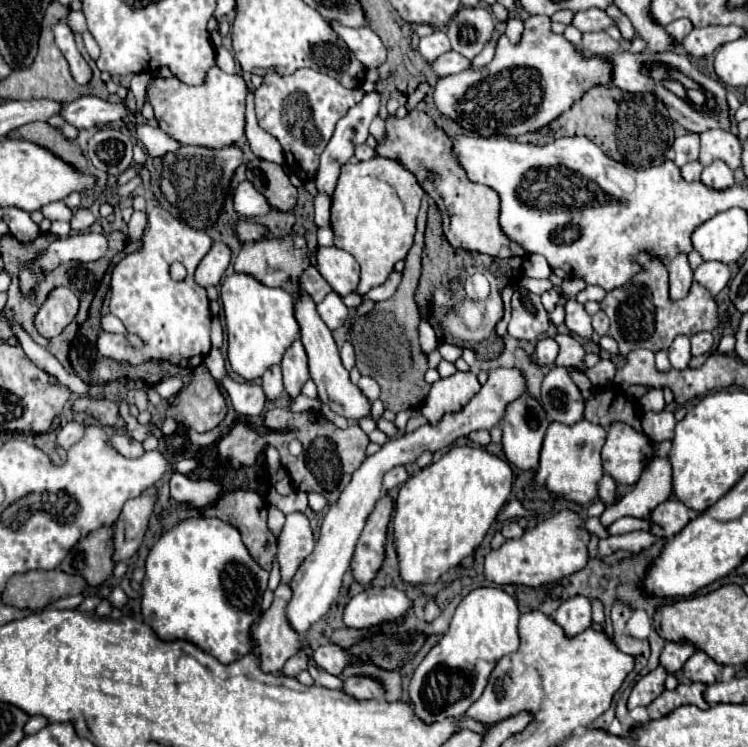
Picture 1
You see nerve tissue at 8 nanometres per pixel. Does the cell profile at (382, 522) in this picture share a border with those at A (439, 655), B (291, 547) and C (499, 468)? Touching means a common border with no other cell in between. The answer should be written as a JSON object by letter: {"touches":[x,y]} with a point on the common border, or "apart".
{"A":"apart","B":"apart","C":{"touches":[393,511]}}

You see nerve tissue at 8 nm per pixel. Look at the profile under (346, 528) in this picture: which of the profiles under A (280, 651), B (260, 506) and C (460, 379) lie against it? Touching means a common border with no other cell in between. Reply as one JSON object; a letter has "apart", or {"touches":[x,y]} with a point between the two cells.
{"A":{"touches":[286,613]},"B":"apart","C":{"touches":[457,410]}}

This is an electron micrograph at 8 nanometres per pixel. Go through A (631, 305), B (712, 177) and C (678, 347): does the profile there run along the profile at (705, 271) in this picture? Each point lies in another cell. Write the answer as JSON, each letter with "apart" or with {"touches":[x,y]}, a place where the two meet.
{"A":{"touches":[704,286]},"B":"apart","C":"apart"}

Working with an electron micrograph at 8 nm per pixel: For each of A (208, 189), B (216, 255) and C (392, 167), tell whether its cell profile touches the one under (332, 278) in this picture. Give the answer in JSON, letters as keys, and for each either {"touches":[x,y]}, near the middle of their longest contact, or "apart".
{"A":"apart","B":"apart","C":{"touches":[356,262]}}

